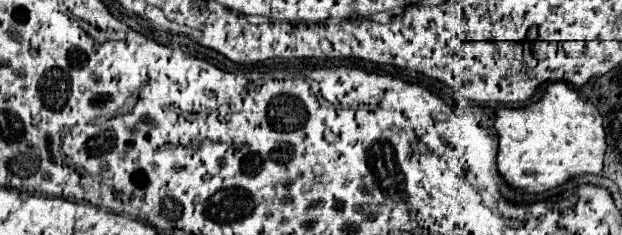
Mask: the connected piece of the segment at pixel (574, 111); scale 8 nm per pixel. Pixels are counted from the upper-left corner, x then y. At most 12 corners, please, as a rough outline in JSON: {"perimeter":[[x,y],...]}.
{"perimeter":[[566,82],[498,108],[498,174],[542,194],[602,172],[602,116]]}

